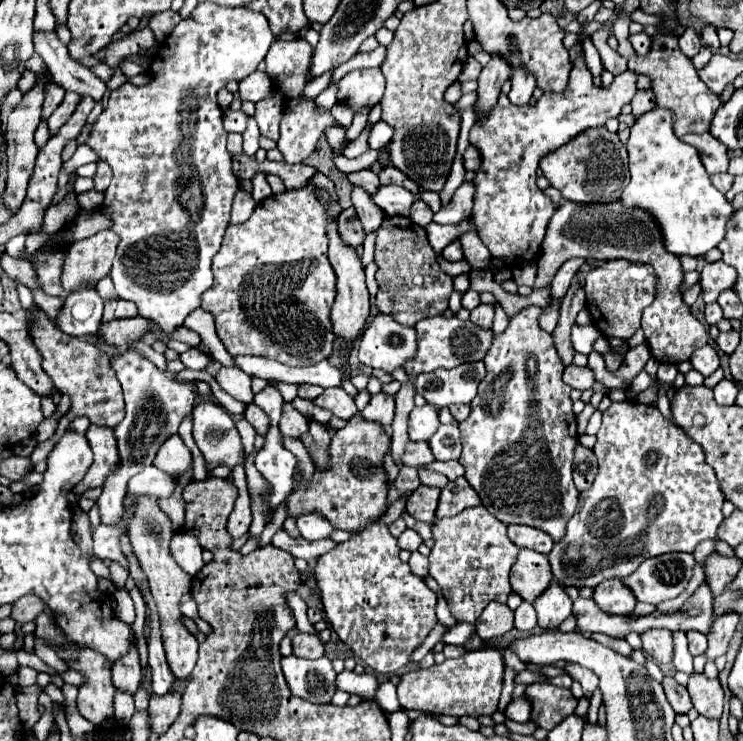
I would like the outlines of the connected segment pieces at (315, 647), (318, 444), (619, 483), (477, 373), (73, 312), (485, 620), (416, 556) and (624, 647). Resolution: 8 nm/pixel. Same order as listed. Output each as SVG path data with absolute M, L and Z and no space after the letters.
M299 632L293 636L293 654L301 658L319 658L325 652L325 644L319 640L317 634Z
M315 420L309 422L309 432L301 438L301 442L305 444L305 448L309 450L317 470L325 470L327 462L329 462L329 444L331 444L331 434Z
M621 402L621 404L611 404L605 412L603 412L603 424L597 432L597 444L593 448L597 460L599 460L599 474L595 476L595 482L589 490L581 492L579 494L579 504L577 504L577 510L573 514L573 518L569 520L567 524L567 534L561 542L557 542L549 554L549 562L551 562L551 568L553 568L553 574L557 578L557 582L561 586L577 586L577 588L583 588L583 586L591 586L595 588L597 584L601 584L603 580L607 578L625 578L627 574L633 574L637 570L637 566L651 558L651 556L659 556L659 554L667 554L667 552L693 552L695 546L701 542L701 540L707 540L707 538L715 538L717 536L717 530L719 530L719 524L723 522L723 492L721 492L721 486L715 478L715 472L713 468L705 462L705 454L701 450L699 444L695 444L691 438L687 438L687 434L683 432L683 428L679 428L677 424L673 424L669 418L665 418L661 414L659 408L655 406L647 406L647 404L635 404L635 402Z
M471 362L463 364L451 370L433 370L431 374L417 374L415 378L407 378L405 370L395 370L393 378L403 382L411 382L419 394L429 404L435 404L439 408L449 404L469 404L475 394L477 386L485 376L485 364L483 362Z
M95 290L75 292L65 298L65 306L57 316L57 326L65 334L87 336L95 334L101 326L103 300Z
M489 602L477 620L477 636L481 640L501 638L513 628L513 620L515 620L515 612L507 604Z
M413 552L411 554L411 558L409 558L409 566L411 566L411 570L413 570L413 574L419 574L421 578L425 578L425 574L429 572L429 562L427 562L427 558L421 554L421 552Z
M602 633L592 634L591 638L600 644L615 650L627 658L630 658L633 651L632 647L629 645L625 638L613 638Z

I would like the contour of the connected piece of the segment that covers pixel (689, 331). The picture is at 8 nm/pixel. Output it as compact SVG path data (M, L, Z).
M567 200L561 202L561 206L551 216L547 234L543 238L543 258L537 262L539 272L537 272L535 288L541 288L547 282L551 282L557 268L565 260L575 258L575 256L577 258L597 258L597 260L627 258L631 262L651 264L655 268L659 284L657 284L655 302L643 310L641 328L645 332L645 340L651 348L653 358L659 362L679 364L683 360L689 360L697 348L707 344L709 334L703 328L703 324L691 316L689 306L685 306L685 302L679 294L679 284L683 280L679 256L669 254L663 248L657 224L643 210L623 208L619 202L613 202L613 204L601 204L601 218L595 218L595 216L597 216L597 212L593 212L593 204L567 202Z

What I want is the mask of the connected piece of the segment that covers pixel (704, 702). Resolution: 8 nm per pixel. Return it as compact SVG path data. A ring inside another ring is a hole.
M691 672L687 690L693 706L707 718L721 718L723 712L723 688L717 678L707 678L703 672Z

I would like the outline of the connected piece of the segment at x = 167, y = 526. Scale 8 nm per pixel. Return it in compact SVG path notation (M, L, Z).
M139 498L135 518L129 524L127 536L131 540L131 548L135 550L135 556L139 558L139 564L149 580L151 596L155 600L157 614L159 614L159 628L161 628L163 648L167 654L167 664L169 664L171 672L183 680L185 676L191 674L191 670L197 662L197 648L199 648L197 638L185 628L183 614L179 610L181 596L191 590L191 576L187 572L183 572L181 566L171 558L169 540L173 536L173 528L171 528L171 520L157 506L157 498Z

